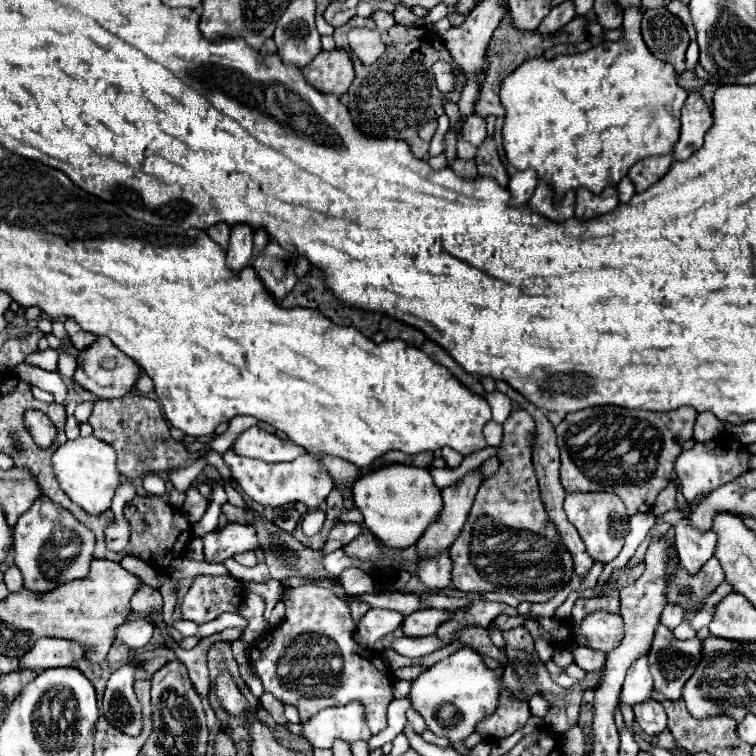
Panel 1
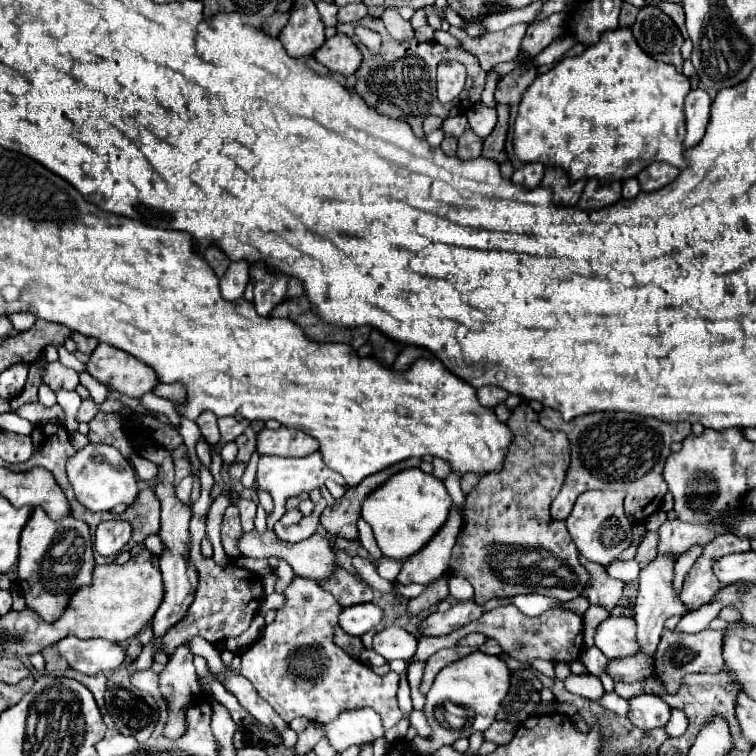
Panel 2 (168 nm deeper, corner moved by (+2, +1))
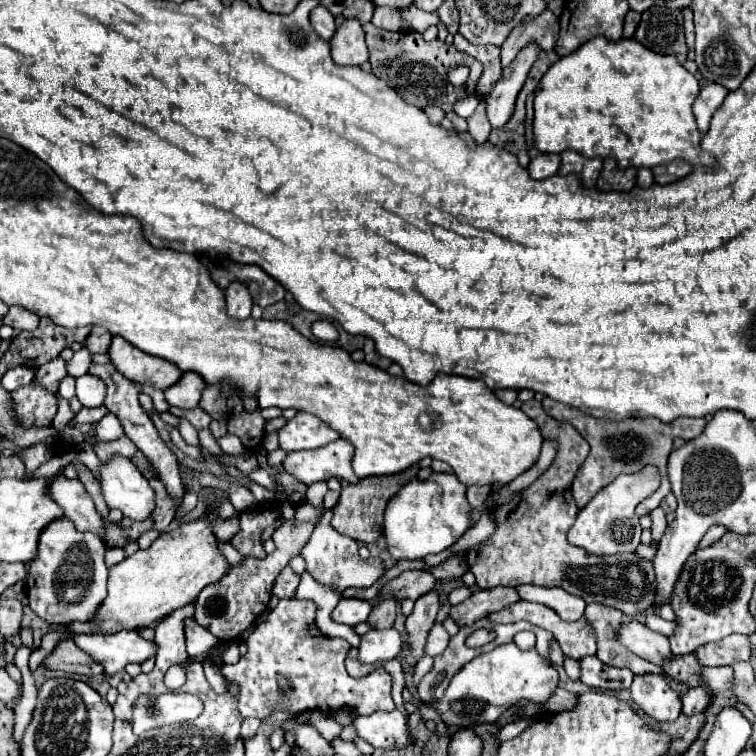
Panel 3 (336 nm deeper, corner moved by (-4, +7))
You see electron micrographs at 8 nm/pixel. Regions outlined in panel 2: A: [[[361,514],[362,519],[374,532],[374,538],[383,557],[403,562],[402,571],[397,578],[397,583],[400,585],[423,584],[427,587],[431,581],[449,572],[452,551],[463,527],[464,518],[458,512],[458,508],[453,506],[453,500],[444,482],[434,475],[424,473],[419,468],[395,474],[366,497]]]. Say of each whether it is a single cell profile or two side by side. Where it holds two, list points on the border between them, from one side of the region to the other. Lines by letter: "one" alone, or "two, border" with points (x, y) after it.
A: two, border (453, 506), (440, 529), (415, 554), (403, 562)

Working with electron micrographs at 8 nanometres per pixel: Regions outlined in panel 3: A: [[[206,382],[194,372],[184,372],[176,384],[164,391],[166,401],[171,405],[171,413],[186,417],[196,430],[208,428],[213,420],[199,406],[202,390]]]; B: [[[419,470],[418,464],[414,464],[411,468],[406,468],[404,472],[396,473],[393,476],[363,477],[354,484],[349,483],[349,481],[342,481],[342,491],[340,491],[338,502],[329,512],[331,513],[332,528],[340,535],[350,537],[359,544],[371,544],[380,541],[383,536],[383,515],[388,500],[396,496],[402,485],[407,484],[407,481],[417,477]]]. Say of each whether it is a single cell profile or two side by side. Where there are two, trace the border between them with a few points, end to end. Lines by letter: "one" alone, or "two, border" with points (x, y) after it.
A: two, border (171, 406), (185, 409), (198, 406)
B: one

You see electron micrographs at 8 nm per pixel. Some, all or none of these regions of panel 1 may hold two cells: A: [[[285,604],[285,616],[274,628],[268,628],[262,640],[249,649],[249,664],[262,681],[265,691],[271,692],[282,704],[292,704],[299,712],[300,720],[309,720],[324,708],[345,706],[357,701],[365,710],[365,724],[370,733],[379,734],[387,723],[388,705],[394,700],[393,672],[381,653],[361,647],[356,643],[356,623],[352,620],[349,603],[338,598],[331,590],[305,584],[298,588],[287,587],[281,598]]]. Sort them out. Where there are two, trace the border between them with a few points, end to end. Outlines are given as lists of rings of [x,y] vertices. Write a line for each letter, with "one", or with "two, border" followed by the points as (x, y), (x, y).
A: one

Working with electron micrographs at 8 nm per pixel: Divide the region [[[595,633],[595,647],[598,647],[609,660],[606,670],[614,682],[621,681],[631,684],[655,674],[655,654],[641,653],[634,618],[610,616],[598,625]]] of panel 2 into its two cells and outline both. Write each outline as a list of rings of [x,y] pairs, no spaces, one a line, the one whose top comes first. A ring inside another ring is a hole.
[[[610,616],[598,625],[595,633],[595,647],[608,660],[629,658],[641,650],[637,641],[637,626],[632,617]]]
[[[641,653],[622,659],[609,660],[606,670],[614,682],[637,682],[655,674],[655,654]]]

